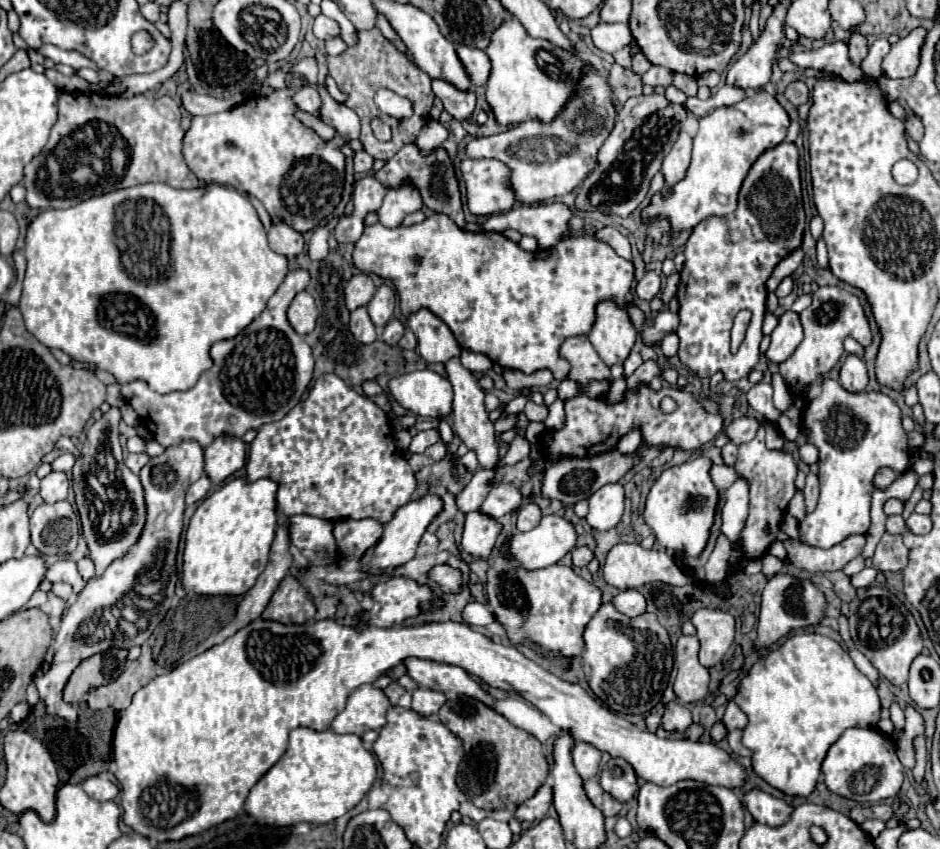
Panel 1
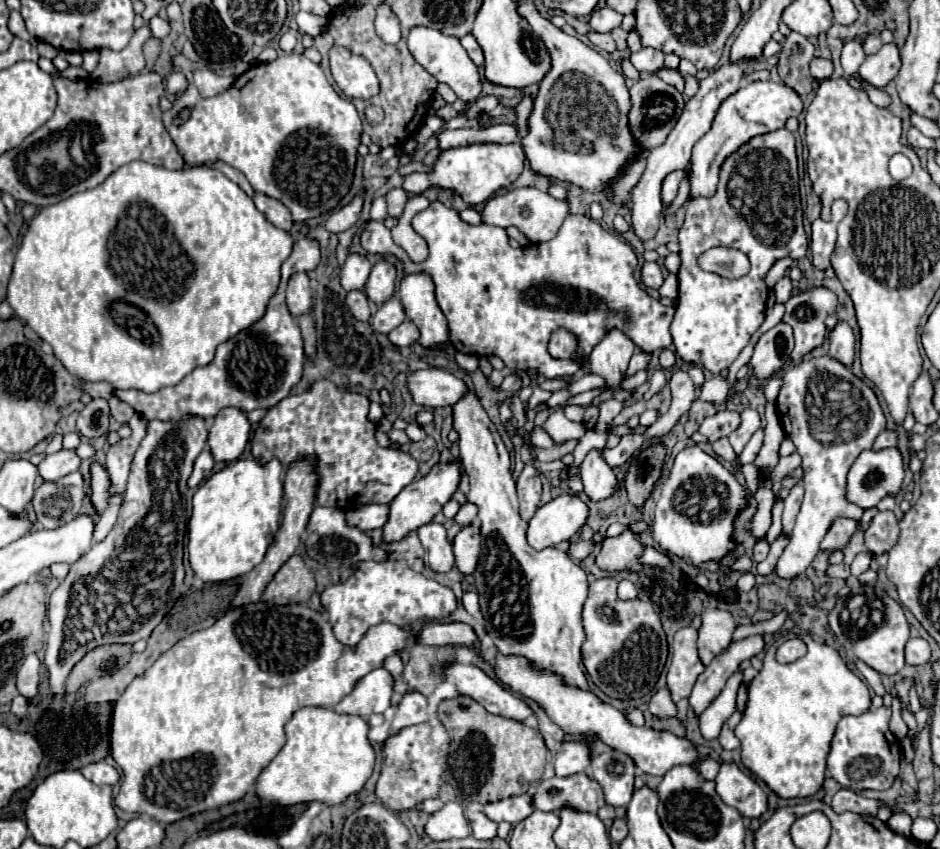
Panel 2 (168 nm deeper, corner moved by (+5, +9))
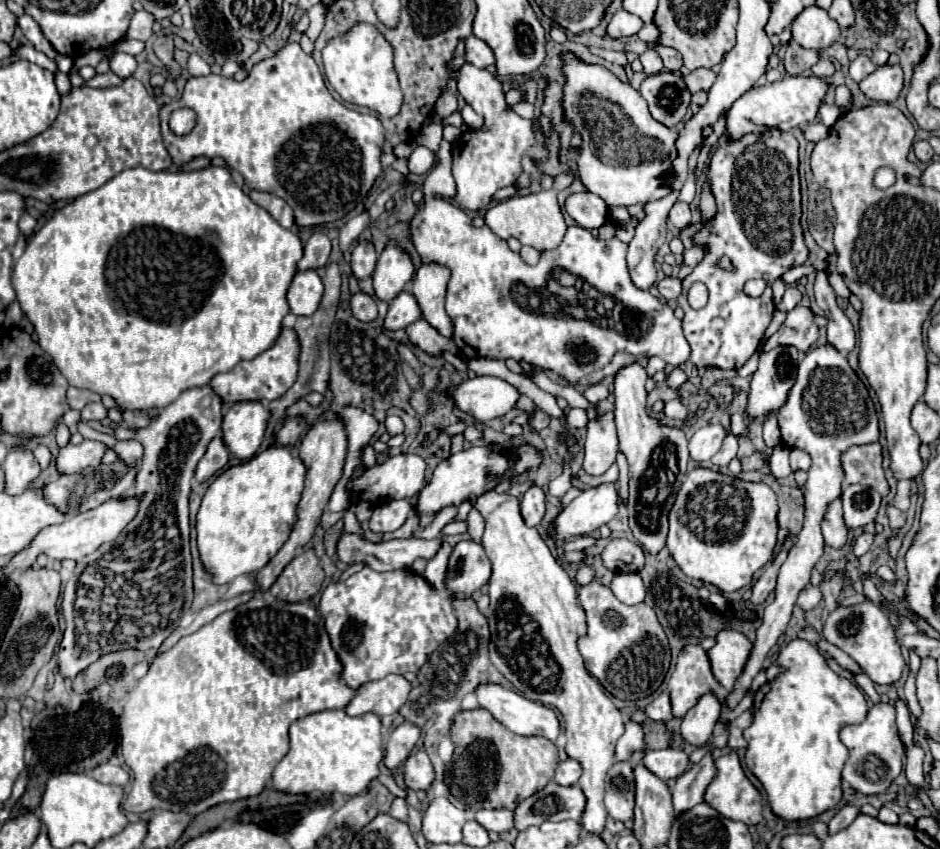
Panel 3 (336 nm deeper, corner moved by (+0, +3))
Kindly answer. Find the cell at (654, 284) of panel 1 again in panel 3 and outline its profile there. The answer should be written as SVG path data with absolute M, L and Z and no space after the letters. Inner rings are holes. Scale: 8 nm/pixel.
M665 277L657 283L657 289L659 293L669 301L669 299L677 299L679 293L681 293L681 281L675 279L675 277Z

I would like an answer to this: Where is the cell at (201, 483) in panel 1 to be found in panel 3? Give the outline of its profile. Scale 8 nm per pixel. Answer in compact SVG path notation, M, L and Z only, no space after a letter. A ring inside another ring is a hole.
M215 437L209 443L207 453L203 455L203 459L197 465L197 471L195 471L197 483L205 483L211 475L215 475L219 469L223 469L227 461L229 461L229 451L225 449L221 437Z

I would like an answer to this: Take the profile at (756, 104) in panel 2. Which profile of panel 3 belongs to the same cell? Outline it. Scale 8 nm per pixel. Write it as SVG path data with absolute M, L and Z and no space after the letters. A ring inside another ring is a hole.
M803 75L783 77L777 83L767 83L749 89L727 111L725 141L739 141L749 133L763 133L767 129L791 131L793 127L811 123L817 117L817 109L825 97L825 91L827 91L827 83L821 77L803 77Z

